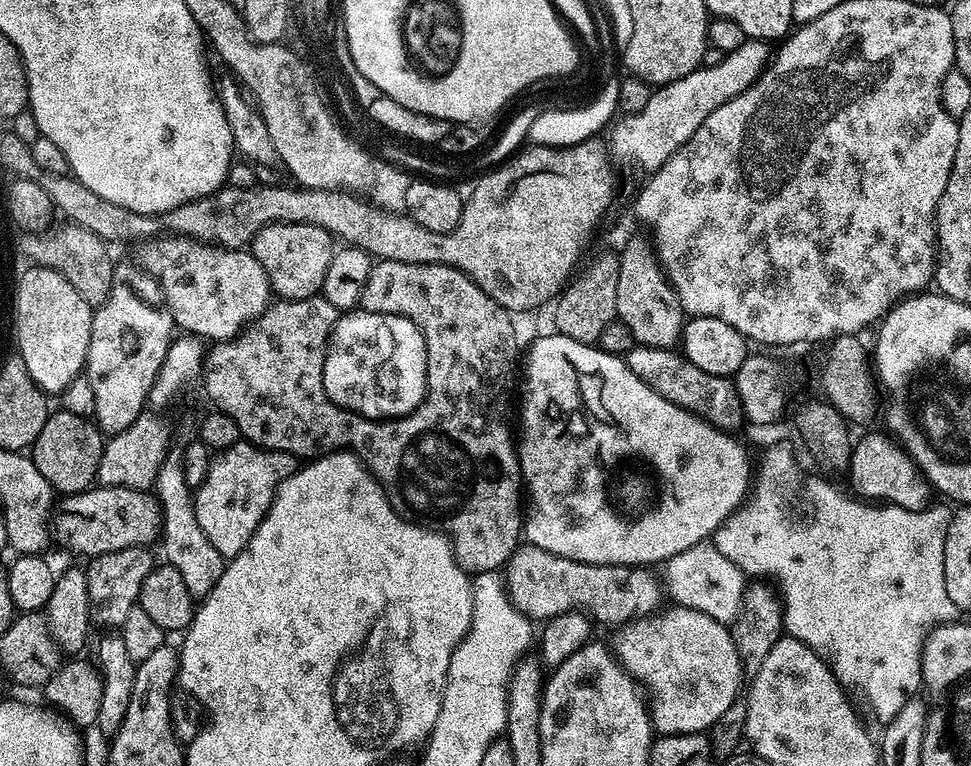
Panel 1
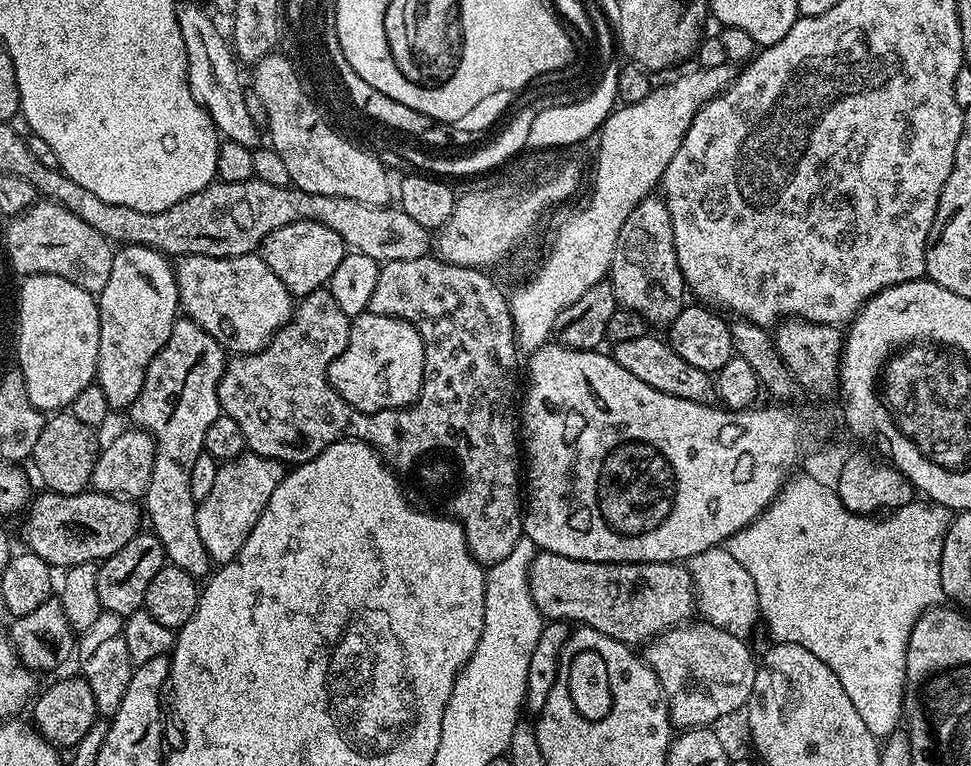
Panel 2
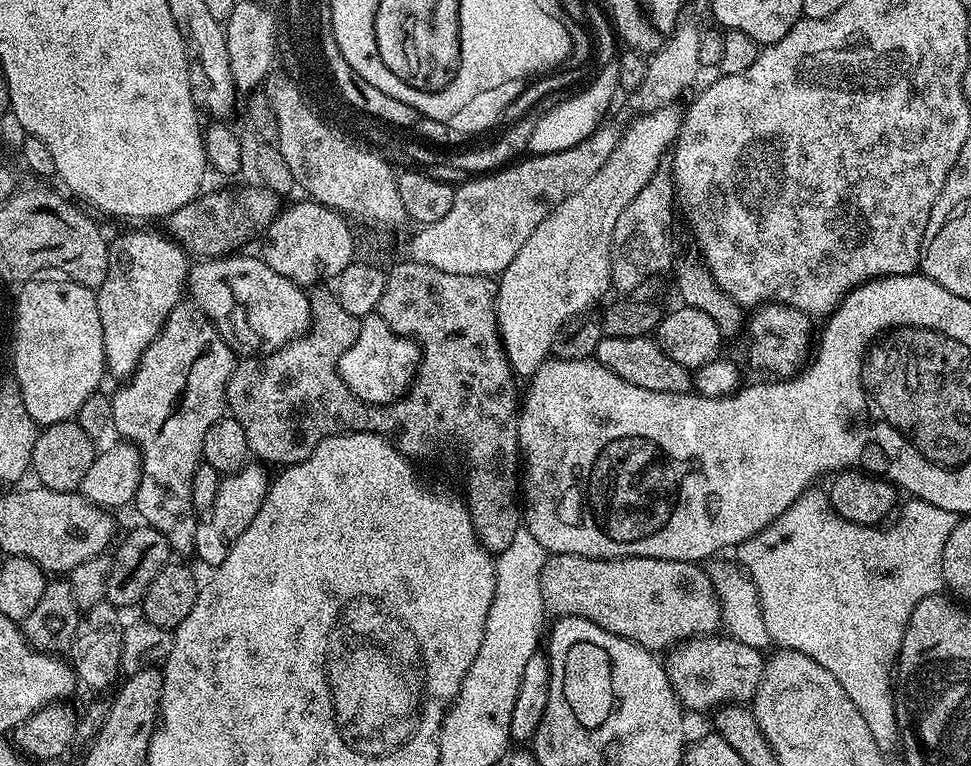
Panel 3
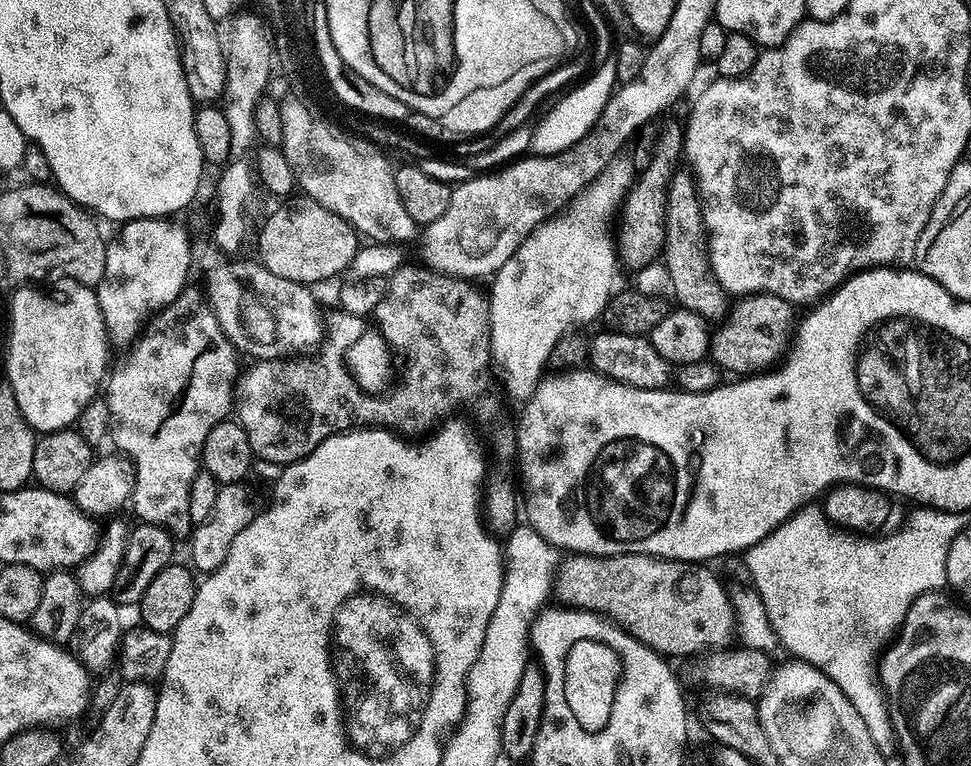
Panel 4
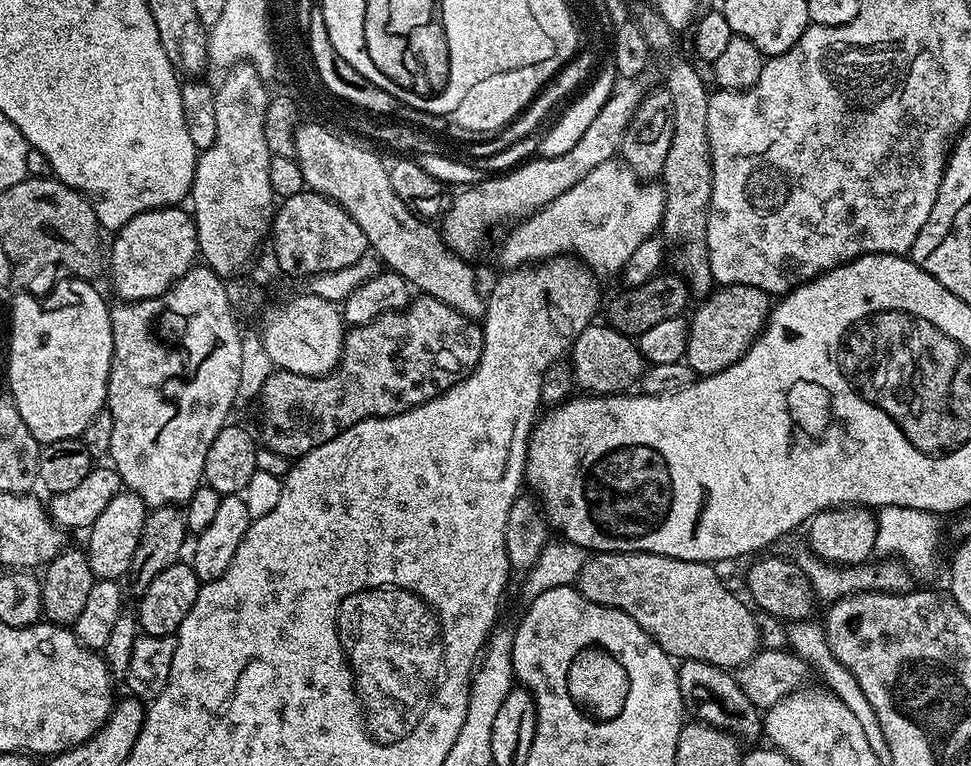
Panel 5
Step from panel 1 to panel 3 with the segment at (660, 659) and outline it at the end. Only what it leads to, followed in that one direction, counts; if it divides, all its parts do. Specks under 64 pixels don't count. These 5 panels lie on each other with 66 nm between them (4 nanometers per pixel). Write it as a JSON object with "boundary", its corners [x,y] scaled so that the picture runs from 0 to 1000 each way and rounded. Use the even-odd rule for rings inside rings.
{"boundary":[[[750,828],[719,830],[715,836],[706,836],[691,847],[686,856],[692,899],[700,914],[701,926],[710,931],[773,915],[785,890],[788,866],[789,856],[786,850],[778,847],[777,843],[765,842]]]}

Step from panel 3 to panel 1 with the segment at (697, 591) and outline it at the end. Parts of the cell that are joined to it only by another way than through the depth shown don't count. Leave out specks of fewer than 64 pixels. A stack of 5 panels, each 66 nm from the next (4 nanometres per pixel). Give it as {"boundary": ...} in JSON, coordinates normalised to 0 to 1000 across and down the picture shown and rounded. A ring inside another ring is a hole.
{"boundary":[[[540,708],[523,730],[521,766],[529,791],[549,811],[600,796],[615,816],[637,817],[650,815],[659,804],[670,804],[681,792],[680,782],[685,782],[686,773],[681,753],[671,747],[667,739],[595,734]]]}

